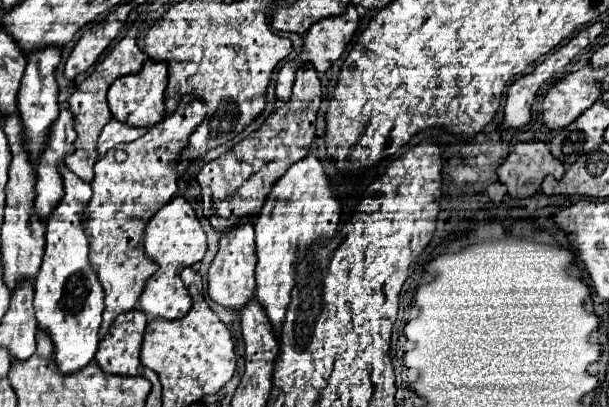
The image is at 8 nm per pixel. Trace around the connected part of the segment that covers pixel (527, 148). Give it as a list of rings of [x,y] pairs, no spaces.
[[[521,142],[507,156],[505,164],[499,166],[499,182],[507,186],[509,196],[513,198],[531,198],[539,192],[545,176],[561,180],[563,164],[549,152],[549,146],[543,142]]]

